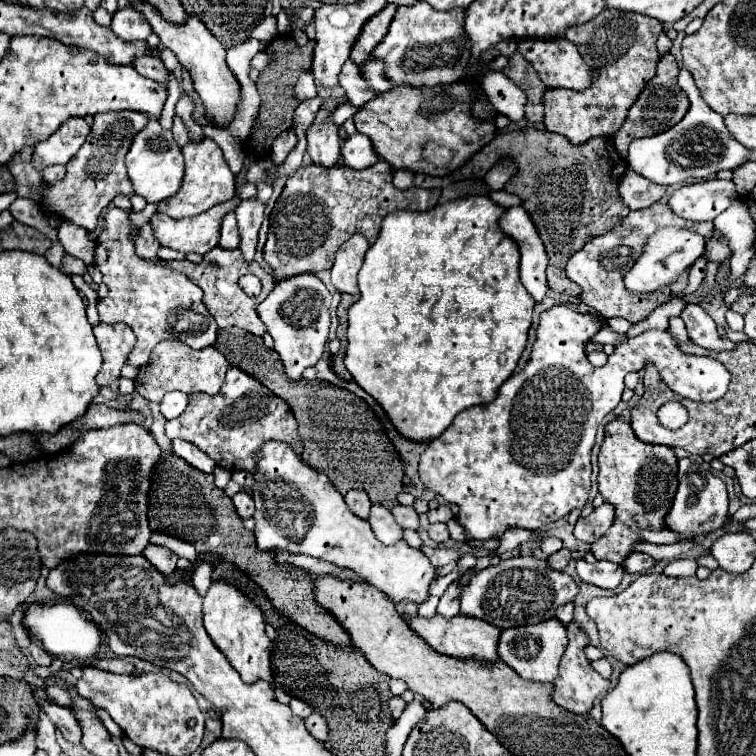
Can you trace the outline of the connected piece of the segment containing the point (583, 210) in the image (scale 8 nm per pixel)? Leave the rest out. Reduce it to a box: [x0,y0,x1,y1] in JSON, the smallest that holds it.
[463,127,629,296]

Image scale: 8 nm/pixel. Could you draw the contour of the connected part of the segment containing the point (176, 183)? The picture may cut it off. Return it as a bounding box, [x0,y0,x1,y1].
[125,119,183,201]

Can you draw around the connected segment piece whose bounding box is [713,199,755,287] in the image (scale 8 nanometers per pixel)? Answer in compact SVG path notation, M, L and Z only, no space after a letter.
M735 199L729 209L725 209L715 221L715 229L727 237L731 247L731 275L729 275L729 287L743 285L739 277L745 273L749 261L755 255L755 221L751 219L747 207L741 199Z

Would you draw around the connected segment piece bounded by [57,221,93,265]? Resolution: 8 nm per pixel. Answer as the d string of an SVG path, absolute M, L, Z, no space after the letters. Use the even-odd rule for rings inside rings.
M63 221L59 227L59 241L63 243L65 251L75 255L77 259L83 259L87 265L91 265L91 239L87 237L87 231L75 223Z

